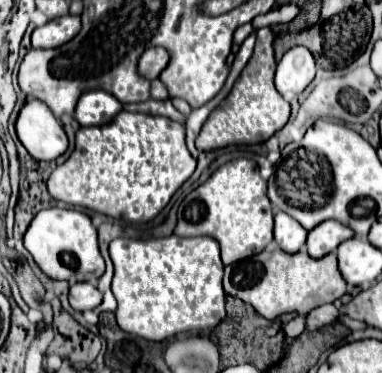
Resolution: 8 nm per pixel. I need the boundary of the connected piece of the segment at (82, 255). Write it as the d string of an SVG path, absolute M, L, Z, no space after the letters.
M42 209L30 223L24 235L24 247L34 257L36 265L50 277L50 279L66 279L74 281L90 281L100 279L104 275L104 259L98 251L98 237L96 227L92 225L90 217L76 209Z

